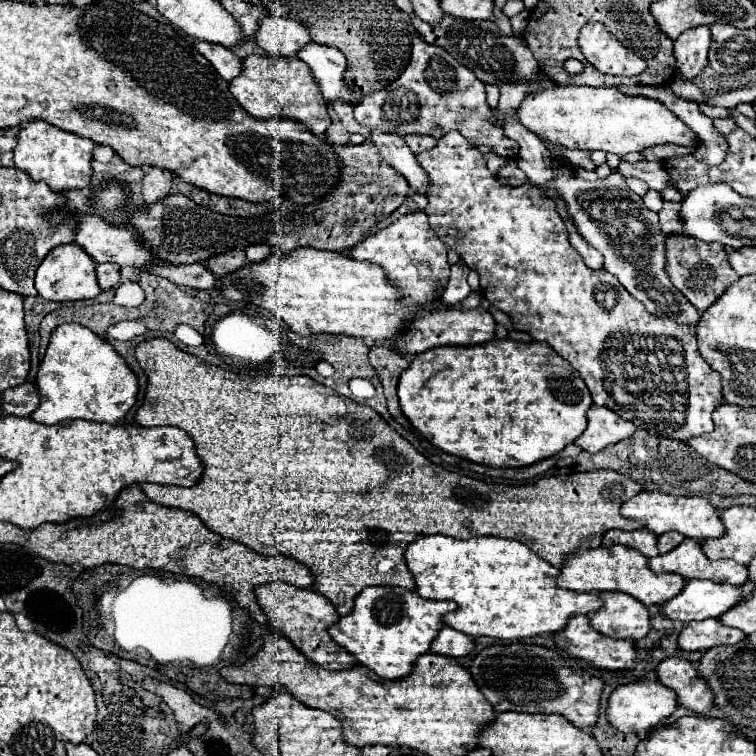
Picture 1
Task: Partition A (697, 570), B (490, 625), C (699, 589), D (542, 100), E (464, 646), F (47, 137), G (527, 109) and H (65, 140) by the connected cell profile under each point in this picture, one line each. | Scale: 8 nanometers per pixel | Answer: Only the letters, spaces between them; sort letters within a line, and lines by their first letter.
A
B
C
D G
E
F H

